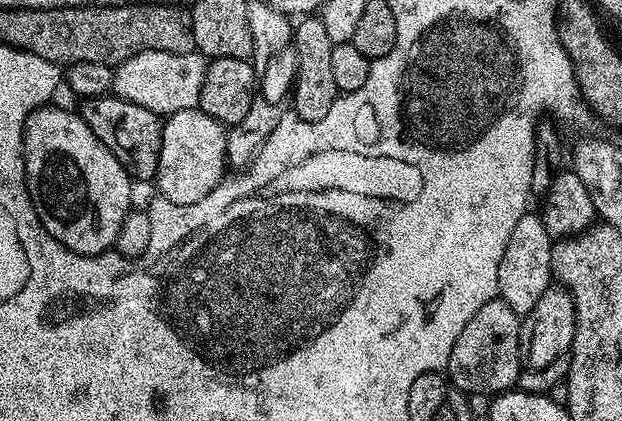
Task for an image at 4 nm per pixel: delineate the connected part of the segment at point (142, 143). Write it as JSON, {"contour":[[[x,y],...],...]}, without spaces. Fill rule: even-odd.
{"contour":[[[116,95],[87,97],[80,104],[81,118],[87,123],[87,127],[91,127],[91,131],[95,131],[95,139],[102,141],[107,151],[111,151],[111,155],[119,159],[121,166],[129,172],[130,178],[138,182],[152,182],[157,176],[162,118],[147,111],[147,107],[139,107],[139,103],[131,103]]]}

